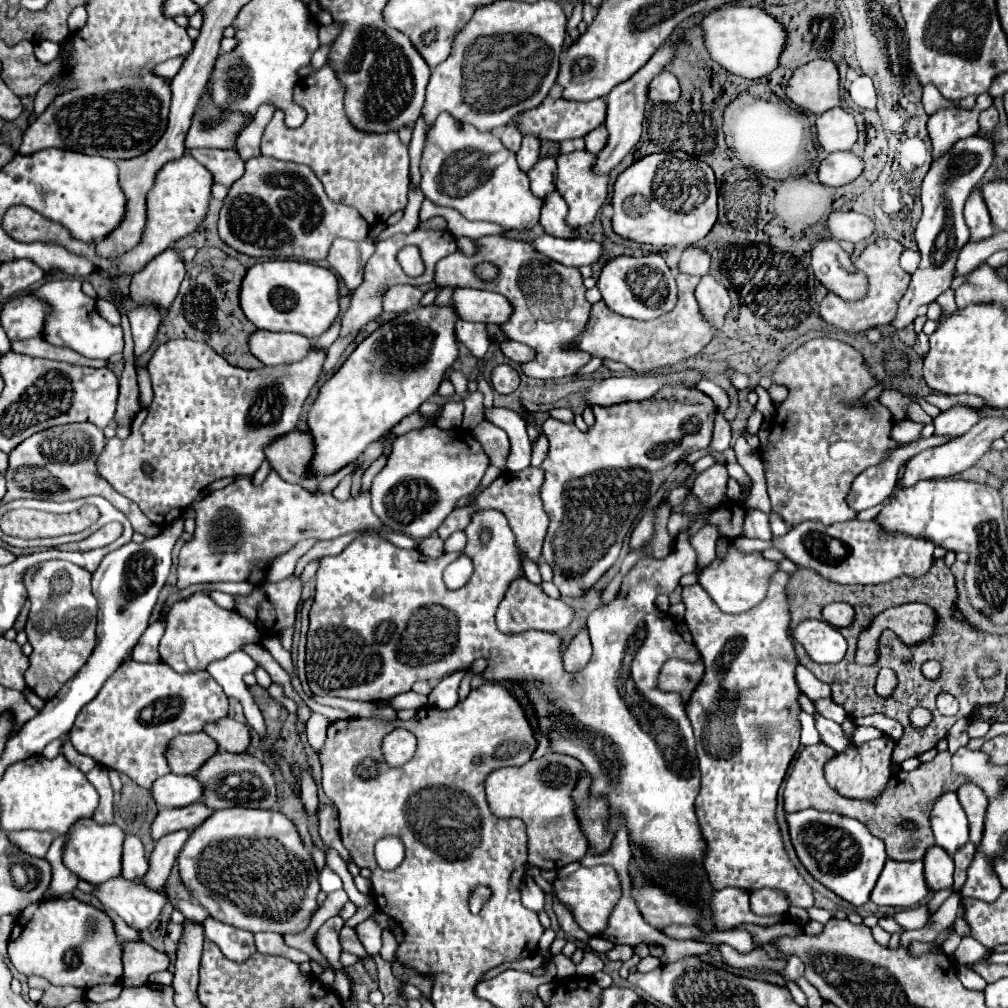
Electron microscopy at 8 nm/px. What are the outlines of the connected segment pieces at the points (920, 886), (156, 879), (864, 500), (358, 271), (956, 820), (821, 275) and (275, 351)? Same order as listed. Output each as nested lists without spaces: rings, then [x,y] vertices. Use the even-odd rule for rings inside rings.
[[[888,859],[870,899],[876,905],[916,907],[926,893],[928,885],[922,873],[922,861],[904,863]]]
[[[174,831],[168,833],[166,837],[158,839],[150,857],[150,869],[148,873],[142,877],[142,883],[154,891],[162,891],[166,885],[166,879],[170,875],[170,869],[176,861],[176,855],[180,853],[180,849],[184,847],[186,839],[188,839],[188,831]]]
[[[930,437],[930,439],[918,439],[906,445],[896,445],[894,449],[888,451],[888,455],[884,457],[884,461],[880,465],[868,467],[864,473],[860,473],[854,483],[852,483],[852,491],[848,495],[848,503],[854,511],[864,511],[870,509],[878,503],[882,503],[894,489],[896,479],[898,479],[898,471],[900,467],[914,455],[918,455],[920,451],[946,443],[946,437]]]
[[[336,239],[328,253],[330,269],[346,283],[348,289],[356,289],[362,283],[364,267],[374,253],[374,243],[370,241],[348,241]]]
[[[944,793],[938,797],[930,815],[930,823],[936,837],[936,845],[946,849],[950,855],[954,855],[954,851],[968,841],[966,813],[956,793]]]
[[[818,239],[810,255],[814,275],[828,291],[844,299],[864,297],[866,277],[852,265],[850,255],[834,239]]]
[[[256,331],[248,343],[252,355],[264,365],[282,365],[302,359],[312,341],[298,333],[272,333],[272,331]]]

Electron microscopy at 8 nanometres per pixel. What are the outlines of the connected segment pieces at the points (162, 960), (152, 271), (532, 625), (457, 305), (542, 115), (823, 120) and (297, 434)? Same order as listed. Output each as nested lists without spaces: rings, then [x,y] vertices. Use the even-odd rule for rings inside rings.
[[[124,943],[124,979],[122,987],[140,987],[148,981],[150,973],[166,971],[170,965],[170,957],[152,949],[146,943]]]
[[[170,247],[132,277],[130,295],[136,303],[156,303],[162,311],[166,311],[174,301],[184,275],[184,259]]]
[[[520,577],[510,585],[504,601],[500,603],[496,613],[496,623],[498,623],[498,629],[504,633],[522,633],[528,629],[538,629],[538,631],[544,629],[544,631],[562,633],[570,625],[572,617],[574,617],[572,607],[568,607],[561,599],[548,597],[540,585],[534,585],[526,577]]]
[[[456,287],[450,307],[458,313],[460,319],[494,325],[502,325],[512,315],[512,305],[502,295],[478,289]]]
[[[546,97],[538,107],[526,109],[518,117],[514,117],[512,123],[518,127],[520,133],[534,133],[540,139],[560,143],[560,141],[574,139],[574,137],[584,137],[592,129],[600,127],[604,123],[604,117],[606,117],[606,101],[604,99],[592,99],[592,101],[580,103],[580,101],[564,101],[564,99]]]
[[[834,107],[822,113],[816,119],[816,131],[818,131],[818,143],[826,153],[848,151],[858,137],[852,113],[844,111],[842,107]]]
[[[294,429],[284,437],[272,441],[272,445],[264,447],[266,459],[272,469],[288,483],[298,483],[308,491],[314,491],[316,479],[308,479],[308,461],[312,459],[312,437],[306,431]]]

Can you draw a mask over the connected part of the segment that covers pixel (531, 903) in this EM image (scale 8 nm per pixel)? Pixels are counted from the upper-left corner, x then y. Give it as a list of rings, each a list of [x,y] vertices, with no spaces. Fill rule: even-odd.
[[[526,877],[524,883],[520,883],[520,893],[522,893],[522,905],[532,909],[532,911],[540,911],[544,907],[544,891],[536,885],[536,881],[532,877]]]

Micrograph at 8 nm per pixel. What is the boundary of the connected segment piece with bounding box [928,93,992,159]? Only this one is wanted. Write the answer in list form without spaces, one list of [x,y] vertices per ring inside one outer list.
[[[980,95],[976,99],[976,107],[970,111],[964,111],[960,107],[954,109],[942,109],[934,113],[928,119],[928,135],[932,139],[932,159],[940,159],[952,145],[960,139],[974,137],[978,133],[978,115],[982,109],[988,109],[992,105],[992,97]]]

